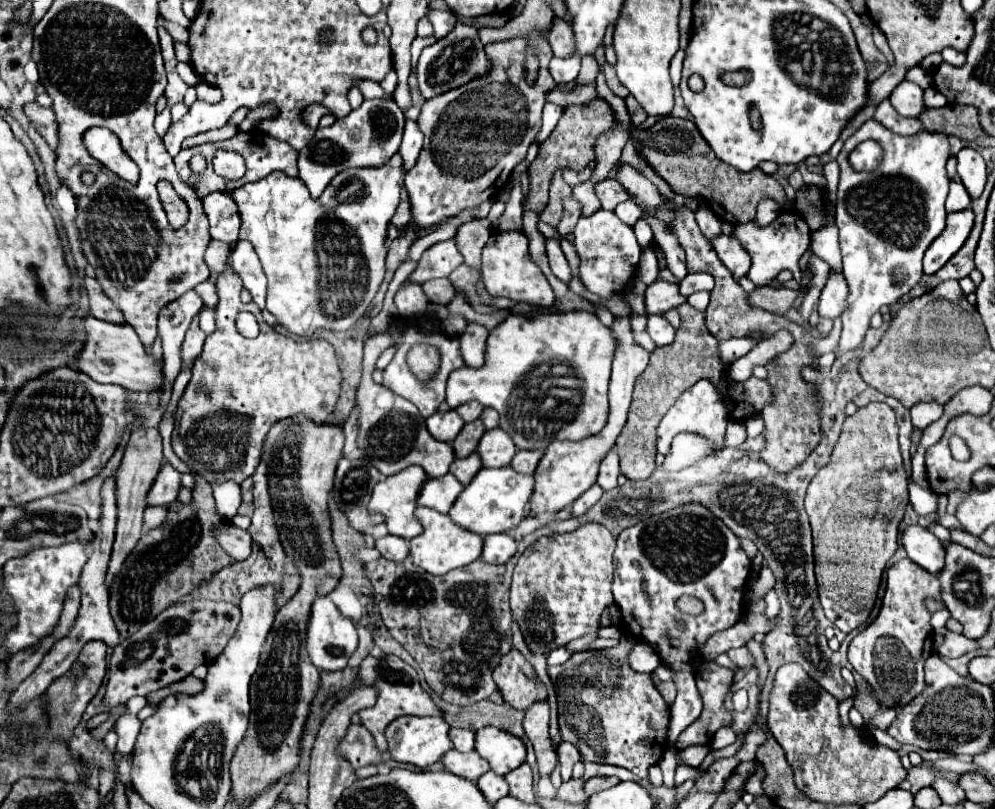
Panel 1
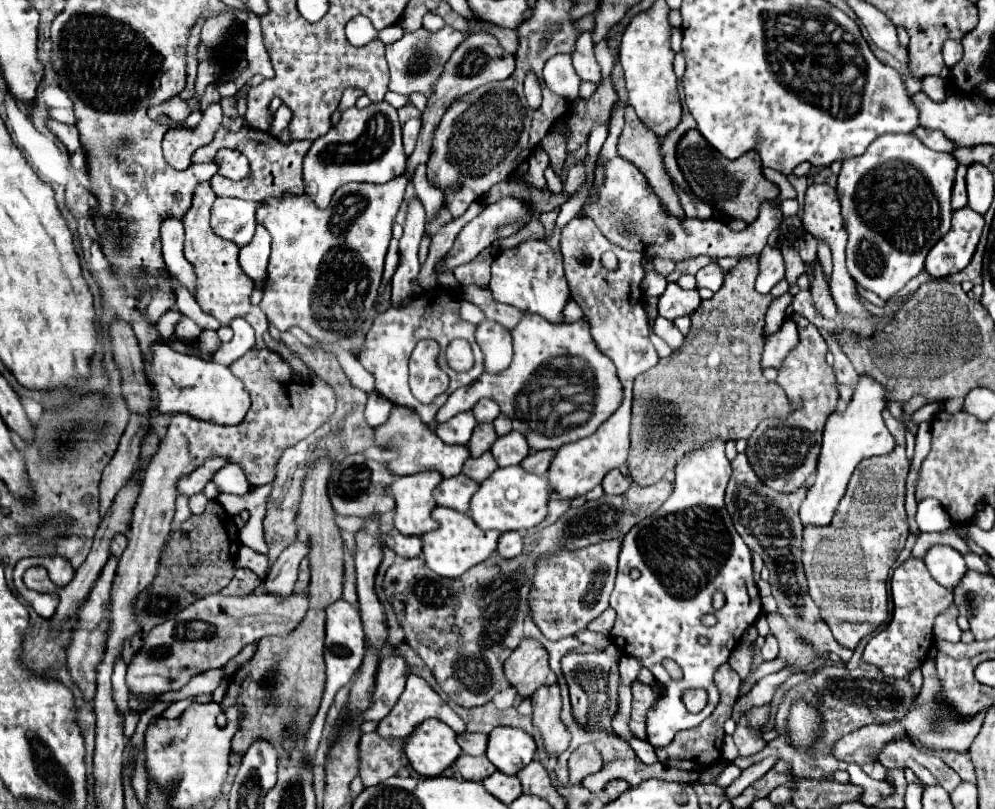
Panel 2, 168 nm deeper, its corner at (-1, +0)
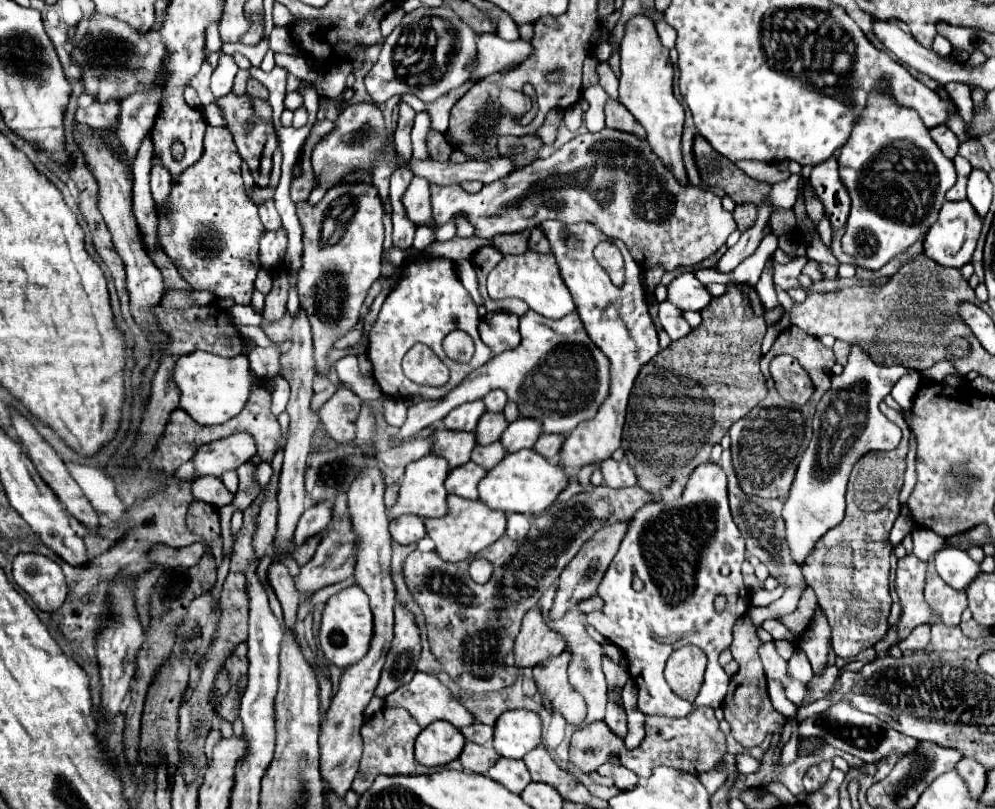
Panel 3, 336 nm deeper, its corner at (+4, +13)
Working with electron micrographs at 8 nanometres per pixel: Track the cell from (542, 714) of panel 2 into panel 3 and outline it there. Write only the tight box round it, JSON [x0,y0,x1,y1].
[533,651,587,725]

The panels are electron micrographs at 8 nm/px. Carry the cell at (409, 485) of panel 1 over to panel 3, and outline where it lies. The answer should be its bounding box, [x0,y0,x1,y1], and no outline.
[391,455,449,517]

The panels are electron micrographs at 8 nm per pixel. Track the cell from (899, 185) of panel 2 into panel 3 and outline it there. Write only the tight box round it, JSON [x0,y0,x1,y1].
[839,83,957,271]

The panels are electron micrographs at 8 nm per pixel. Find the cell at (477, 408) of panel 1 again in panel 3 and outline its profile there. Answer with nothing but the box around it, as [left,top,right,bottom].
[483,389,507,411]

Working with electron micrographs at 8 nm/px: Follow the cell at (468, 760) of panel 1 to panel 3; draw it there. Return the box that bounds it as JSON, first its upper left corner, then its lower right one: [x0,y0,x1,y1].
[459,741,501,775]

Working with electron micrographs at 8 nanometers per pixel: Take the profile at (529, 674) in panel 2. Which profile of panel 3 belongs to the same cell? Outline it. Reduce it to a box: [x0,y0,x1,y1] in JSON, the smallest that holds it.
[515,607,565,669]

